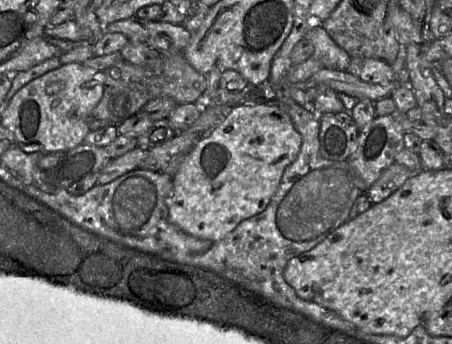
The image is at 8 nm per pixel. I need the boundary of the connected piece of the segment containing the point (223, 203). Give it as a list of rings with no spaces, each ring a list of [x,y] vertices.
[[[266,101],[236,105],[222,123],[201,135],[172,176],[173,189],[166,205],[174,225],[215,243],[244,219],[265,210],[285,169],[297,158],[302,136],[288,113]]]

